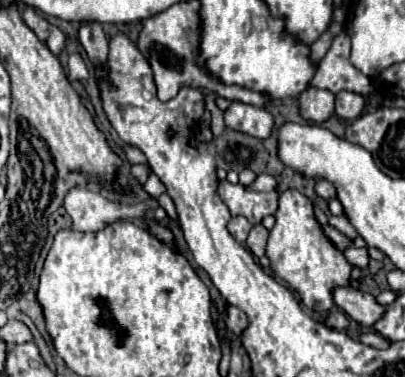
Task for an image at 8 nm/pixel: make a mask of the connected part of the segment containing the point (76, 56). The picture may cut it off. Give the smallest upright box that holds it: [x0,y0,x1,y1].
[68,53,88,79]

